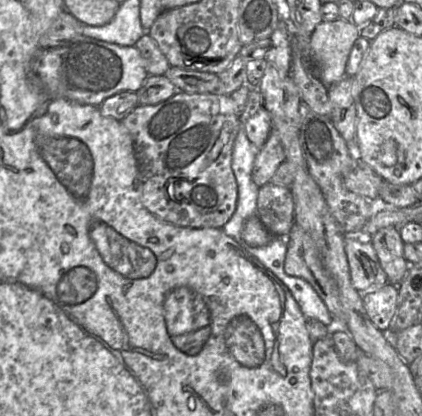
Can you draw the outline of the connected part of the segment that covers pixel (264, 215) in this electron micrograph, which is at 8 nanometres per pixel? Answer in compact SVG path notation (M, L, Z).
M271 182L260 187L256 215L273 236L286 238L295 224L290 187L277 186Z

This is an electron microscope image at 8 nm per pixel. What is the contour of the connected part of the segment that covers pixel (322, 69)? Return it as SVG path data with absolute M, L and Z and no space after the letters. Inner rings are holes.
M351 20L322 21L310 36L314 73L328 87L346 76L351 49L360 36L360 27Z

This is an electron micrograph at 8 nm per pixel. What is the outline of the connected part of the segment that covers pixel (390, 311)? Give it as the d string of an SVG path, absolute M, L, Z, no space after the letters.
M387 282L362 294L363 308L373 325L387 332L394 316L398 285Z

